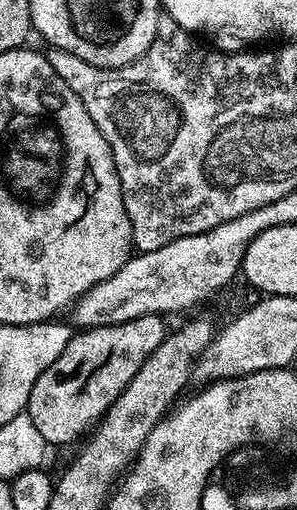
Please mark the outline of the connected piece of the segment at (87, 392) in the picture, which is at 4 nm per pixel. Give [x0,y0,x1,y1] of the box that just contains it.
[27,314,167,447]

